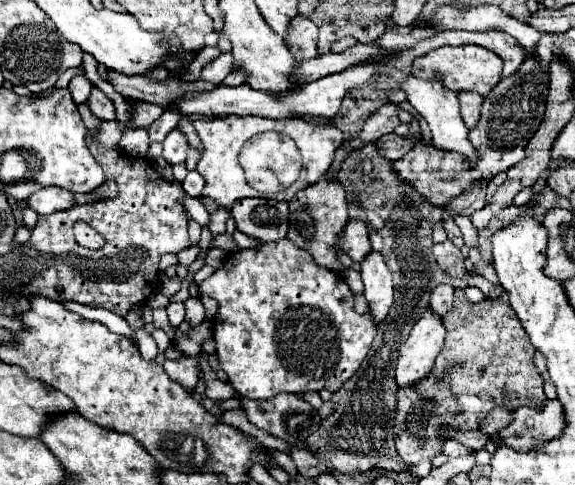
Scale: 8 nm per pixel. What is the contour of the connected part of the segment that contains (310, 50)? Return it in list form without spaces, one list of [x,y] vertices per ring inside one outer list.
[[[296,16],[290,24],[288,36],[286,36],[286,46],[294,54],[298,62],[318,58],[318,28],[312,20],[306,16]]]

